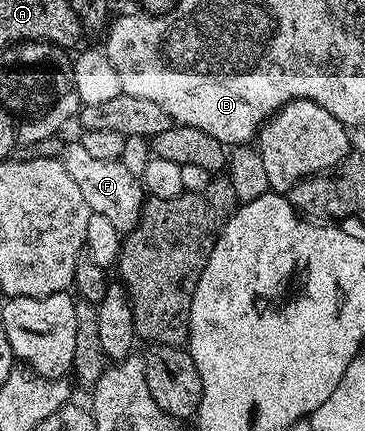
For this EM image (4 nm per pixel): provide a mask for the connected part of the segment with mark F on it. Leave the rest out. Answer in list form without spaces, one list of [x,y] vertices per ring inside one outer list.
[[[80,141],[69,144],[65,153],[62,153],[61,160],[67,173],[74,178],[75,185],[79,185],[79,189],[83,190],[83,201],[87,202],[92,214],[106,217],[122,235],[133,231],[141,217],[145,191],[140,180],[127,172],[120,160],[102,161],[91,157],[91,153],[83,148]]]

